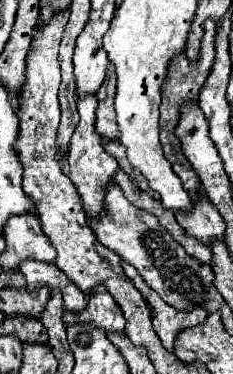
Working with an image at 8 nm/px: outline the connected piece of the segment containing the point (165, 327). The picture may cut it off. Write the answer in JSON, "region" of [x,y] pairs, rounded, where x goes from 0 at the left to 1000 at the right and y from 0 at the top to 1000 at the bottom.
{"region":[[[519,701],[528,706],[528,727],[545,733],[545,743],[579,759],[579,770],[605,781],[605,791],[631,802],[639,813],[639,829],[648,829],[648,850],[657,850],[657,877],[674,888],[674,898],[691,904],[700,925],[742,941],[742,920],[751,920],[751,904],[777,882],[811,877],[811,872],[845,872],[863,866],[880,850],[888,850],[888,834],[871,824],[828,824],[811,834],[777,834],[777,829],[751,829],[742,818],[725,818],[717,807],[691,802],[691,791],[648,775],[622,749],[605,743],[605,733],[545,701]]]}

